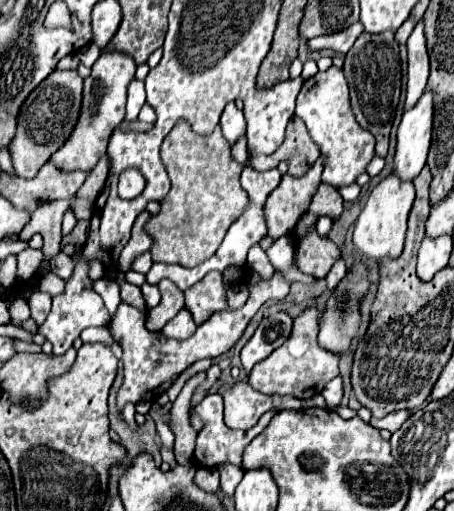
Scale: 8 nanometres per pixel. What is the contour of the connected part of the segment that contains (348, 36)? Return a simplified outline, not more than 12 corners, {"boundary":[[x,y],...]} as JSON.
{"boundary":[[362,23],[314,37],[310,49],[332,49],[346,55],[356,37],[364,31]]}

